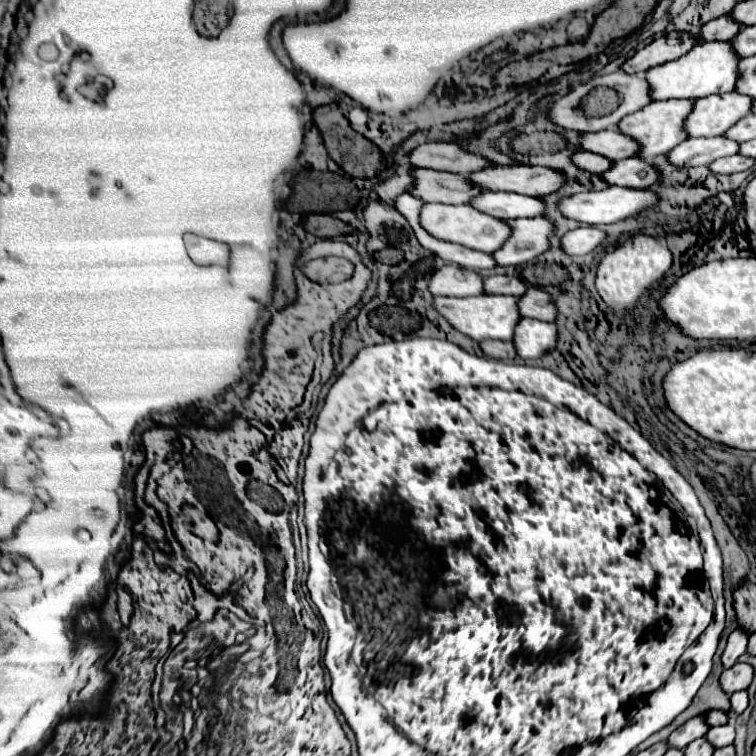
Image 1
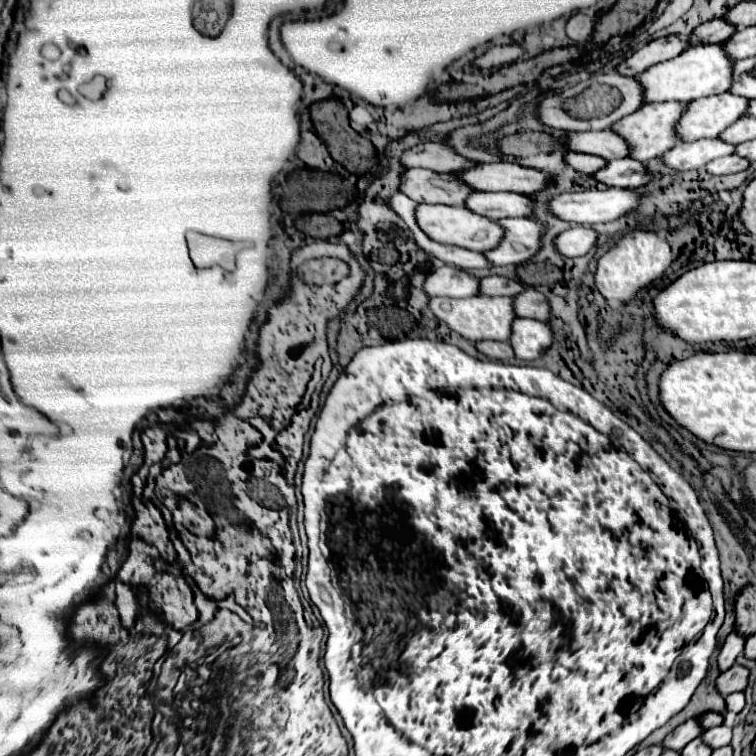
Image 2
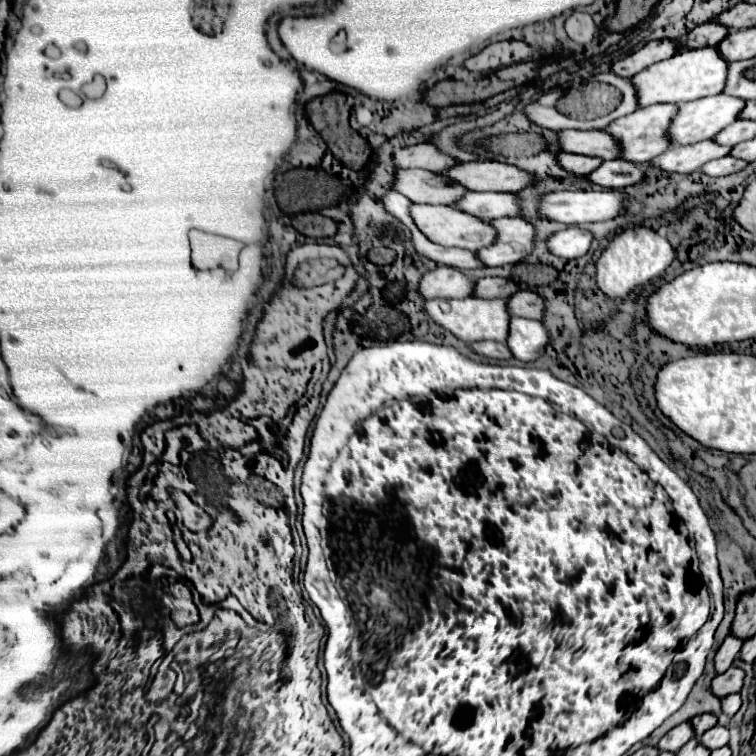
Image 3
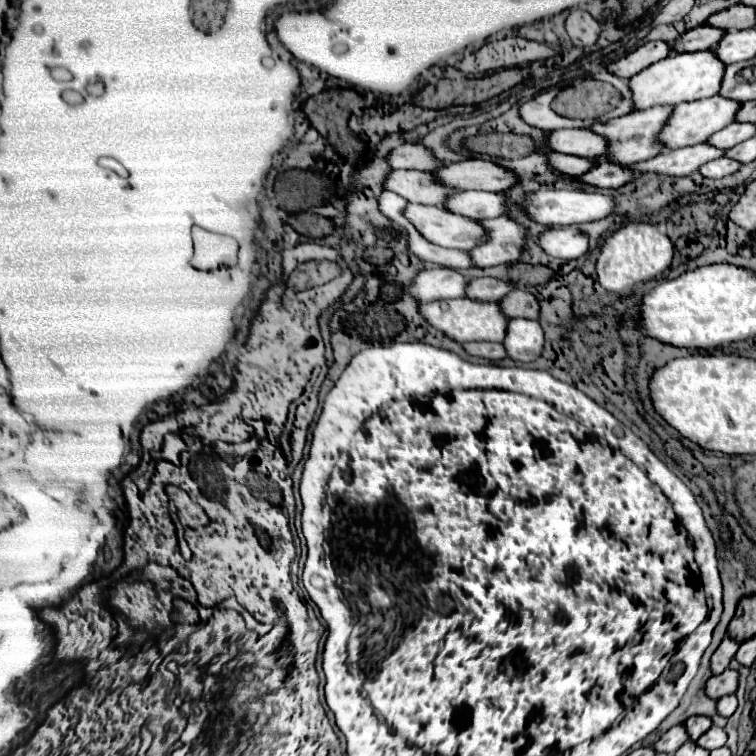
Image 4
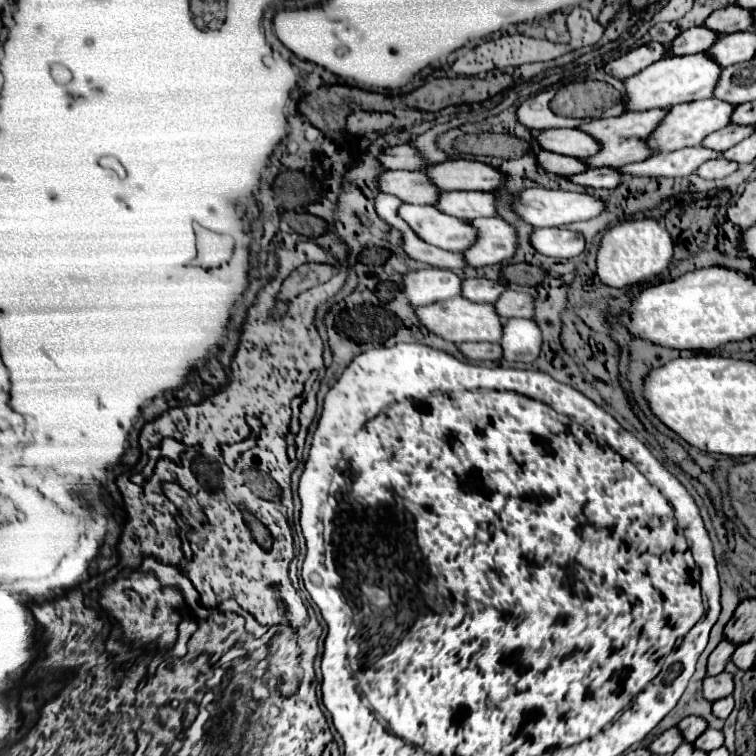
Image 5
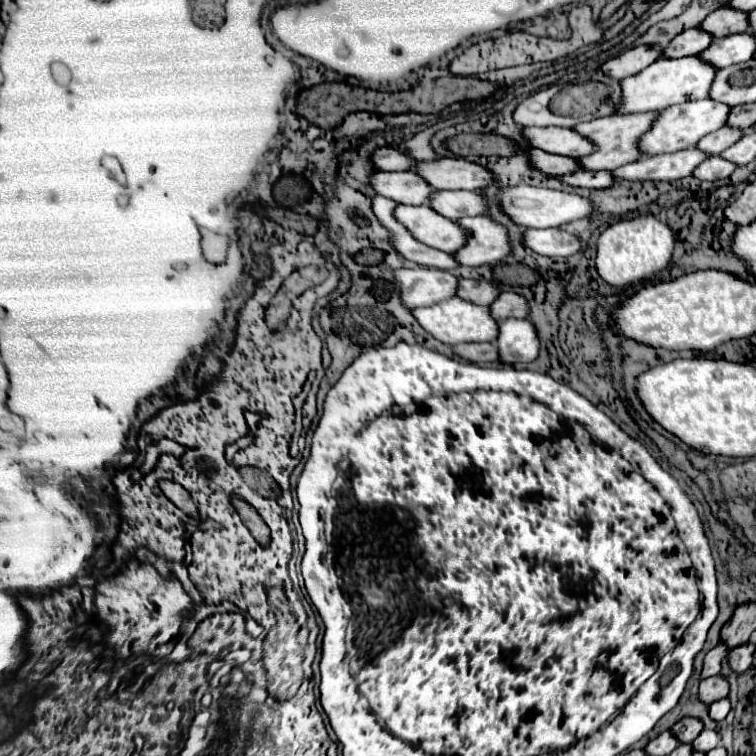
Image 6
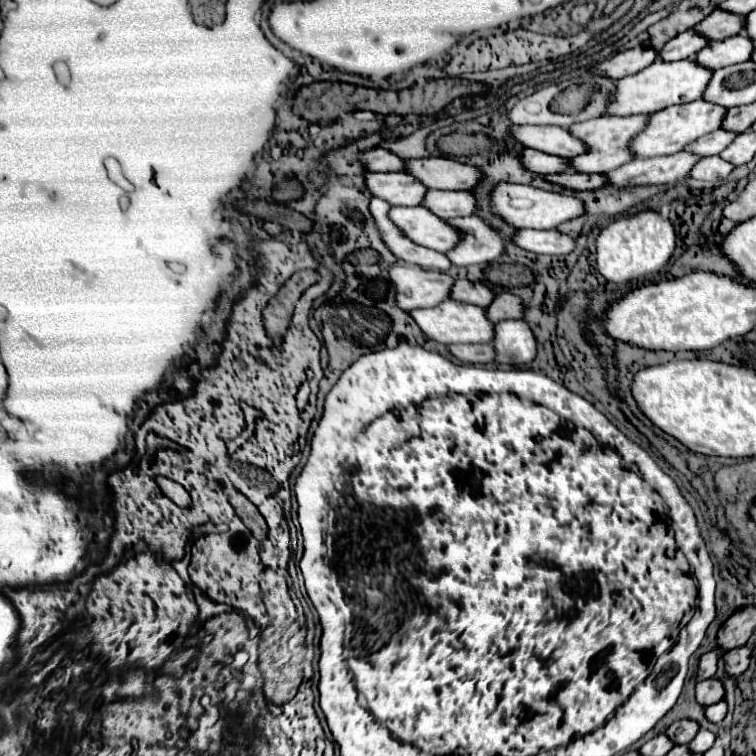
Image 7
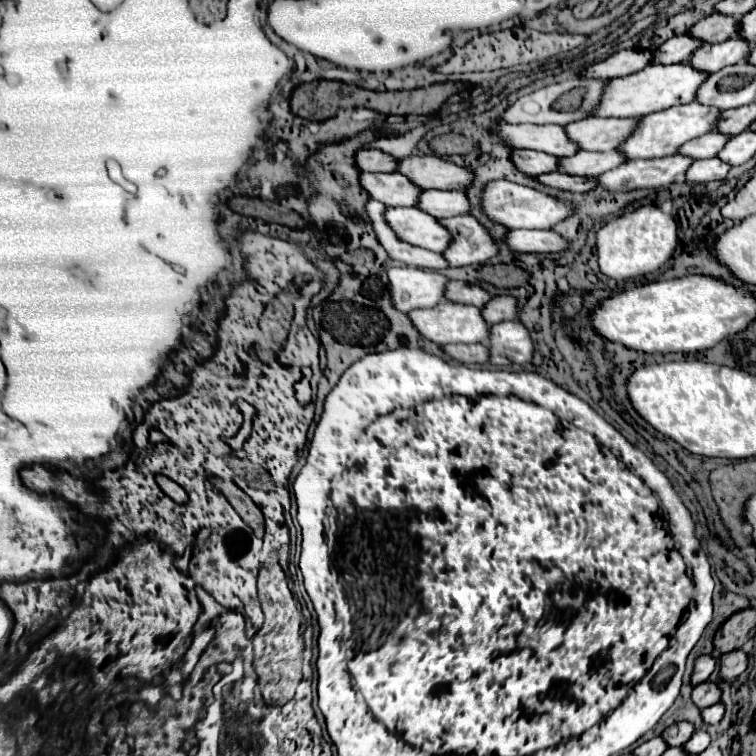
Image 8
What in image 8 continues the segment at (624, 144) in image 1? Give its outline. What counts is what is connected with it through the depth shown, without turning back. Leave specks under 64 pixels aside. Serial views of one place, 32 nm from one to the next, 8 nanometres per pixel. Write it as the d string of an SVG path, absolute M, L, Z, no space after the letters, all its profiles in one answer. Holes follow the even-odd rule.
M504 124L500 128L500 136L510 148L532 148L558 158L574 156L580 152L576 150L576 144L570 144L564 128L556 124Z

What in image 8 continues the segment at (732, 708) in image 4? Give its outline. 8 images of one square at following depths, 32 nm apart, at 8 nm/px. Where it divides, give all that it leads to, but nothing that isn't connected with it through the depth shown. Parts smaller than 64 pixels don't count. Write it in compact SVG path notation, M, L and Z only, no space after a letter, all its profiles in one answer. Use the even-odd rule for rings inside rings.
M718 702L718 704L714 704L714 706L704 708L704 710L702 710L702 718L704 718L704 722L708 722L708 724L718 724L718 722L724 718L724 704Z

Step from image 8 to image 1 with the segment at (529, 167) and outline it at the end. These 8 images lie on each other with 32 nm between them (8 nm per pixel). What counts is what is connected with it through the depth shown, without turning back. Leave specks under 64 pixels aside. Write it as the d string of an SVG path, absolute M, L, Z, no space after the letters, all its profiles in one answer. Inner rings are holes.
M576 152L574 156L572 156L572 162L578 166L578 168L582 168L582 170L588 170L588 172L596 172L596 174L600 174L600 172L606 172L606 170L610 170L612 168L612 160L606 160L604 156L600 156L600 154L594 154L594 152Z

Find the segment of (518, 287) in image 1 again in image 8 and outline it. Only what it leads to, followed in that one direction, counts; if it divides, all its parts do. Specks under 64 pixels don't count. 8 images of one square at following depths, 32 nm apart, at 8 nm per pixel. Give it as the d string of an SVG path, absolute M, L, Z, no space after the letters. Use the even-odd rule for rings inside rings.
M454 280L446 288L446 298L452 300L452 302L458 302L458 304L472 304L472 306L484 308L492 296L480 284L470 284L470 282Z

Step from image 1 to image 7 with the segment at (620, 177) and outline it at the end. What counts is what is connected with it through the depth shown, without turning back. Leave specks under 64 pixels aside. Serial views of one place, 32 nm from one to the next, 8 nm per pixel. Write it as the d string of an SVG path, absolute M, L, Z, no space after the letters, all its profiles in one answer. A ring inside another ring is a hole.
M568 172L570 188L572 190L594 190L608 184L606 174L580 174L580 172Z

